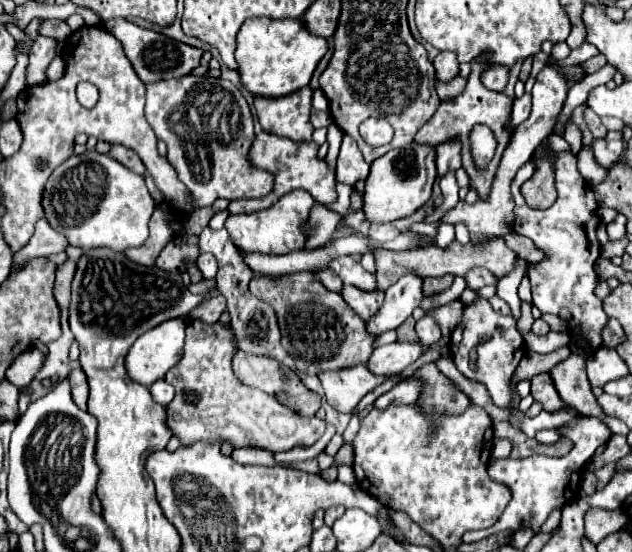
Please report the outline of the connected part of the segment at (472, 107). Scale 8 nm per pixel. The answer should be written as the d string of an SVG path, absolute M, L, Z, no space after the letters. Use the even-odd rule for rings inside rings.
M474 60L474 66L472 66L472 72L468 76L468 86L466 90L452 98L452 100L444 100L440 104L440 108L436 110L436 114L418 130L414 142L418 144L430 144L430 146L438 146L442 142L448 142L448 140L460 140L462 142L462 168L466 170L468 178L470 178L470 188L478 192L478 198L486 198L490 194L490 188L492 188L492 182L494 182L494 176L496 176L496 170L498 170L498 164L500 164L500 158L502 158L502 152L506 148L506 144L510 142L510 136L514 132L514 128L508 124L510 122L510 112L512 112L512 104L514 104L514 98L502 94L502 92L490 92L482 82L480 82L480 74L484 72L486 64L482 64L482 60ZM474 124L486 124L492 128L496 140L498 140L498 148L496 148L496 154L492 158L492 162L486 166L484 172L478 172L472 164L472 158L470 158L470 143L468 139L468 132L472 130Z

